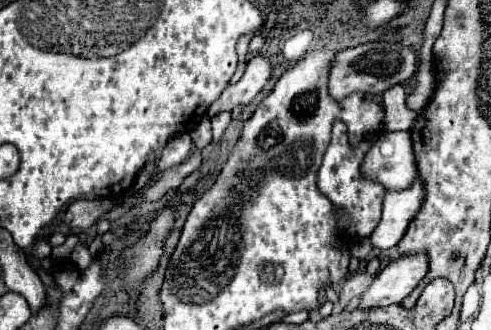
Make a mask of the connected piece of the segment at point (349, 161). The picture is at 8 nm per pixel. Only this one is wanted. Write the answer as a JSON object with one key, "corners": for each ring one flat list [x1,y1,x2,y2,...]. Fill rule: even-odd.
{"corners":[[337,120,333,126,331,144,325,152,323,166,319,168,319,176,317,176,319,190,335,204,335,208,339,212,341,230,357,234,357,236,369,236,375,230,375,226,379,224,379,218,381,218,381,202,387,192,381,186,381,182,373,182,371,178,361,174,361,162,363,162,367,150,371,148,373,140,375,140,375,136,369,140,367,138,361,140,357,146,351,146,349,138,347,138,347,126,341,120]]}

